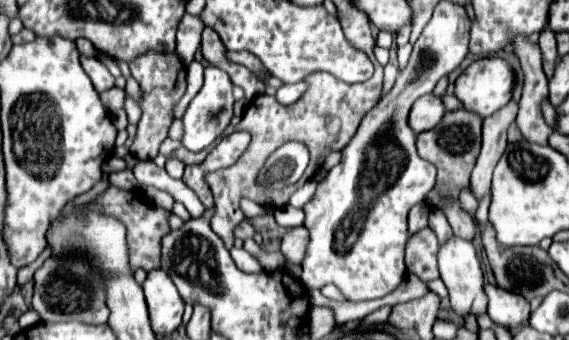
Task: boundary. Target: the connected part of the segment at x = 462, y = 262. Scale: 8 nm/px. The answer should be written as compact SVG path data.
M453 236L447 244L443 244L439 248L439 272L441 272L441 280L449 290L451 310L457 316L465 318L467 314L473 314L475 318L479 318L487 312L487 294L483 290L483 270L481 270L481 264L477 262L477 254L471 242Z

